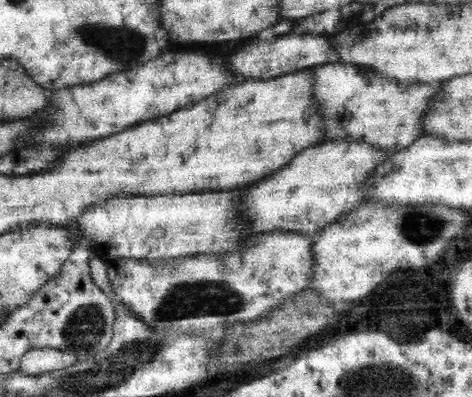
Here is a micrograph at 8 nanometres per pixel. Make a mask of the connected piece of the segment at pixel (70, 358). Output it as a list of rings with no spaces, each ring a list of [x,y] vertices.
[[[50,348],[33,349],[22,356],[18,370],[26,375],[38,375],[38,373],[66,369],[76,362],[77,355],[69,351]]]

